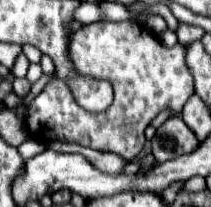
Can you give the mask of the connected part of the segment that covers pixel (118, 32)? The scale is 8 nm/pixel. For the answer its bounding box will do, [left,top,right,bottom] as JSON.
[26,21,194,161]

